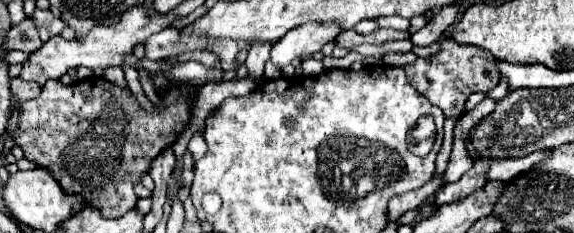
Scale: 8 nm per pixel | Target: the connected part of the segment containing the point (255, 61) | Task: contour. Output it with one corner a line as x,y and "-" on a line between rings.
255,42
255,46
249,48
249,56
245,66
249,68
249,76
259,78
263,76
263,64
269,60
269,52
271,52
271,42

